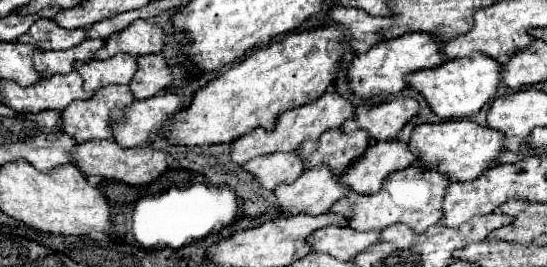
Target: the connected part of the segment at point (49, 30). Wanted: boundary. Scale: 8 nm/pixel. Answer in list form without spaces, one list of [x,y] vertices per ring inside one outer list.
[[[38,19],[28,33],[20,35],[20,43],[30,43],[38,49],[70,49],[86,39],[86,29],[62,29],[52,19]]]

